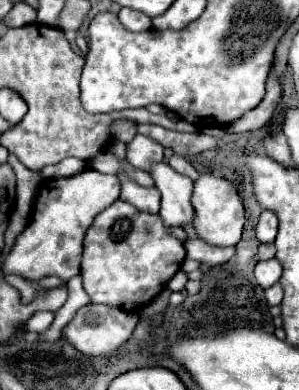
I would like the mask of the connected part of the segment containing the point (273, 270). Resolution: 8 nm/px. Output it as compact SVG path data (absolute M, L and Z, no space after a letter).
M278 259L258 261L254 273L256 273L256 281L258 281L258 285L264 287L264 289L268 289L268 287L272 287L272 285L280 279L280 275L282 275L282 265L280 265Z

